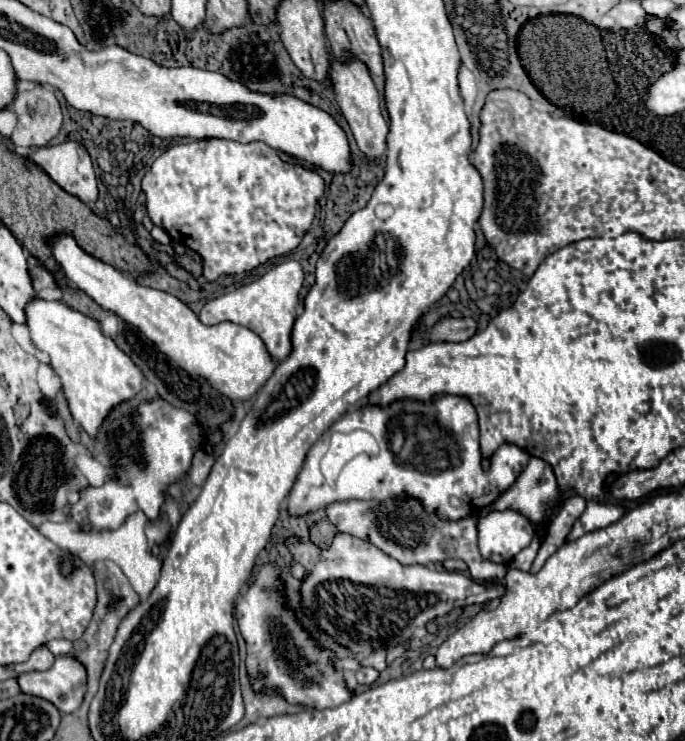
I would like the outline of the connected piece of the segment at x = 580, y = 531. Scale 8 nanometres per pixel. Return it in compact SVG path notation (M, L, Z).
M590 501L586 511L576 519L576 523L574 523L574 527L572 527L570 535L568 535L568 541L574 541L574 539L582 537L588 531L596 531L596 529L602 529L602 527L608 527L610 523L618 521L622 515L624 515L622 507L602 505L602 503Z

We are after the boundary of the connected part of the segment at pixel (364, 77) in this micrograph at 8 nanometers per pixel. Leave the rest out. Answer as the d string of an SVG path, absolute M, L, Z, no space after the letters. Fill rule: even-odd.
M334 61L332 65L332 83L334 83L334 95L336 101L342 109L342 115L346 117L354 139L360 147L360 151L376 165L382 161L386 153L386 139L388 139L388 123L384 121L380 113L380 103L378 103L378 91L366 71L366 65L360 61L350 61L348 65L342 65Z

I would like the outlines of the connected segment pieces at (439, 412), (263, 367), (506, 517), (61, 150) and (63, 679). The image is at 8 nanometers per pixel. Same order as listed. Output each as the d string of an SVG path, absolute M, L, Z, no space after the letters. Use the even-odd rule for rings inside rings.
M436 395L432 401L426 403L414 399L400 399L386 407L366 403L346 411L314 443L290 491L288 511L292 515L304 515L336 501L386 501L412 497L420 501L426 513L434 513L440 519L458 521L476 515L478 509L484 509L486 505L494 503L498 499L498 493L506 491L512 485L512 481L518 477L518 473L526 467L530 459L526 451L506 443L492 453L490 467L484 469L478 463L478 451L482 451L478 441L478 413L468 397Z
M70 235L50 239L50 247L62 273L74 287L90 295L100 307L120 315L128 325L138 327L158 347L158 351L162 351L190 375L208 379L212 387L230 397L234 403L250 399L272 375L276 363L270 359L262 339L254 331L234 323L220 323L214 327L202 325L188 305L168 293L136 285L134 279L116 271L112 265L84 253Z
M490 511L488 515L484 515L478 521L478 547L484 559L490 559L494 563L502 563L502 565L510 565L512 559L518 555L518 551L522 551L524 547L530 545L530 539L534 535L534 527L530 523L530 519L526 515L522 515L520 511Z
M66 141L54 147L40 147L28 159L44 169L66 193L80 197L86 205L98 199L96 175L84 145Z
M56 657L56 663L48 671L30 671L16 677L20 691L26 695L34 695L40 699L50 701L60 713L72 713L80 707L84 691L86 691L86 671L74 663L70 657Z

